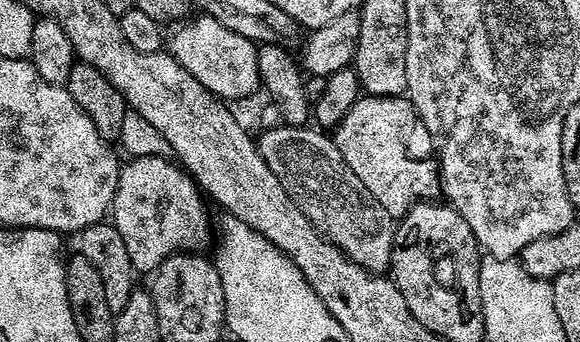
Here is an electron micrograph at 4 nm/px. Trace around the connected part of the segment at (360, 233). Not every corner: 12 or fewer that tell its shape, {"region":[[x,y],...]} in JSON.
{"region":[[321,129],[257,139],[319,234],[371,274],[396,220]]}

